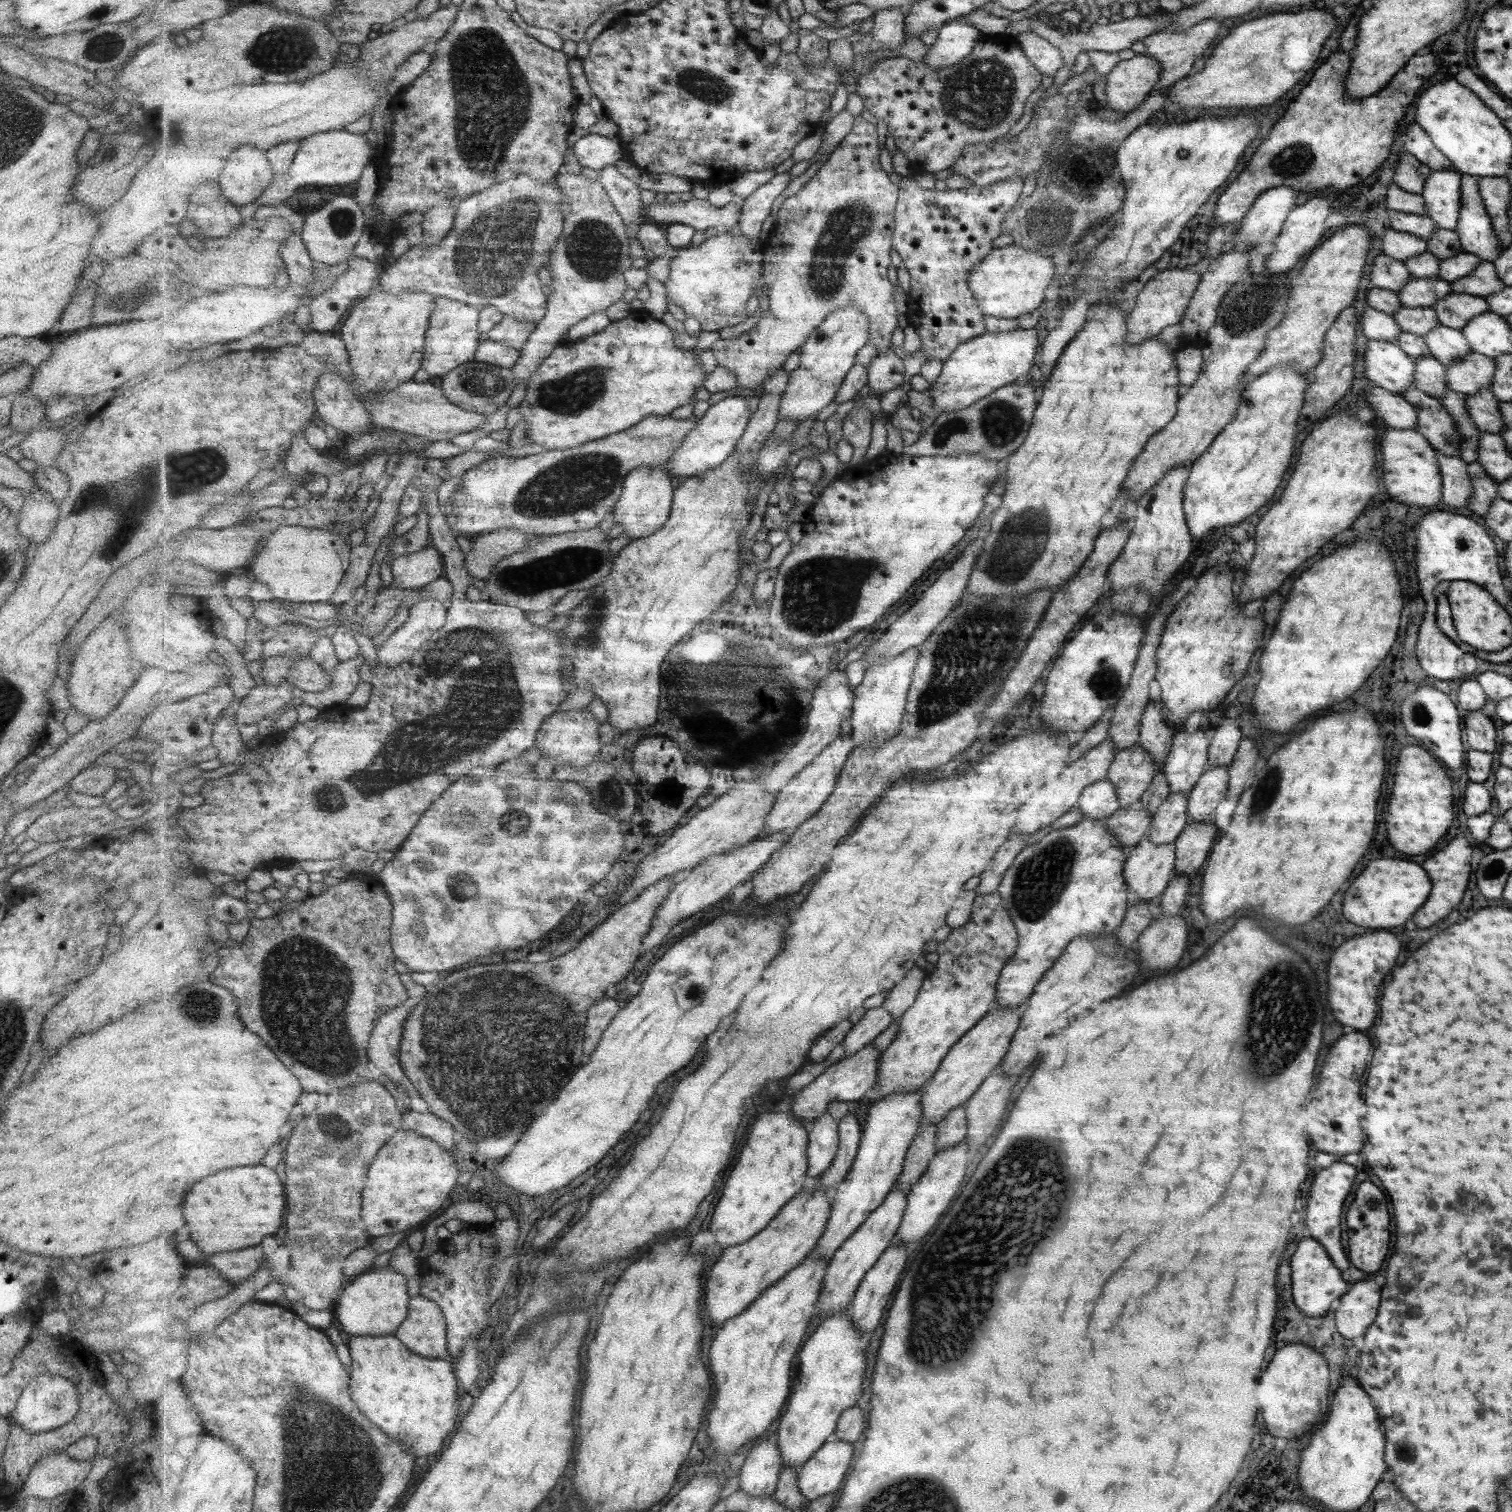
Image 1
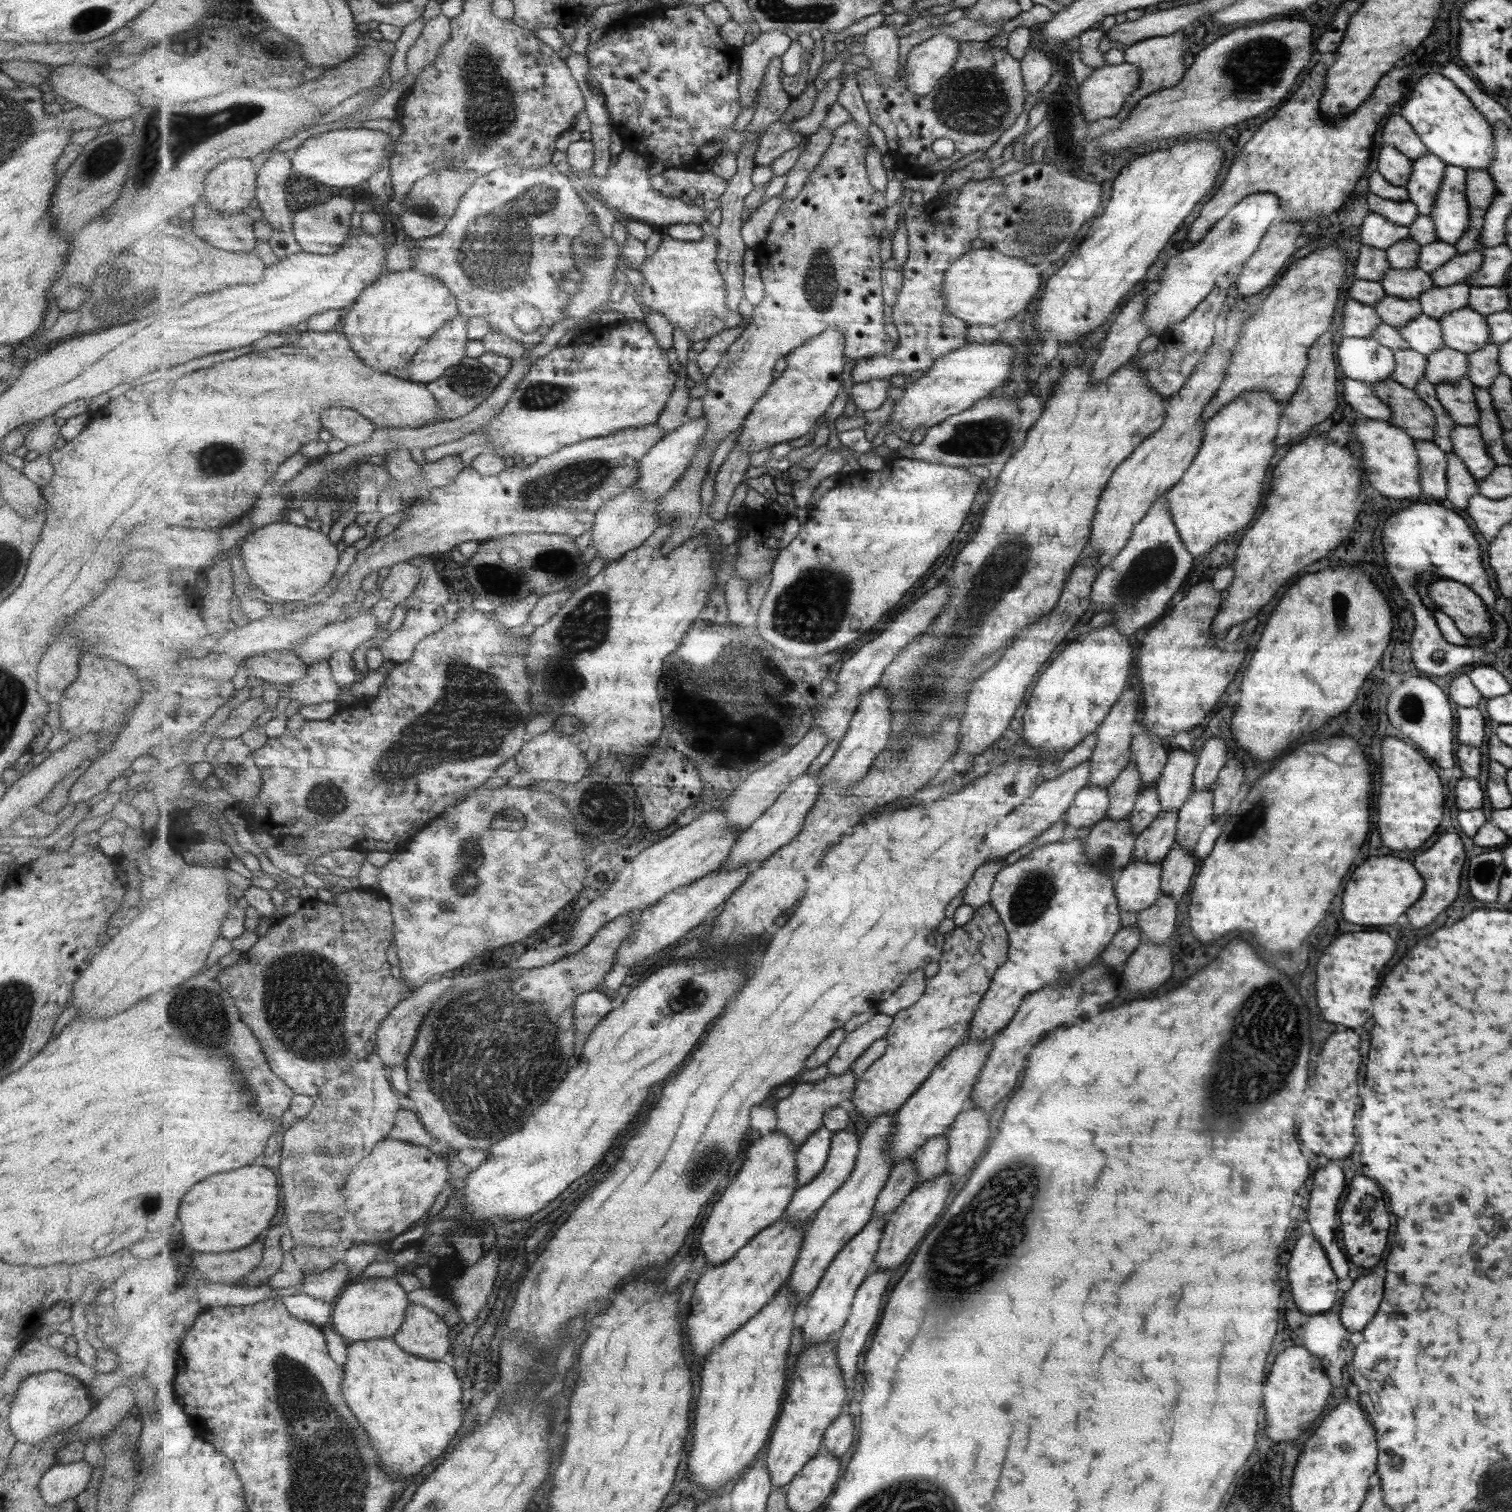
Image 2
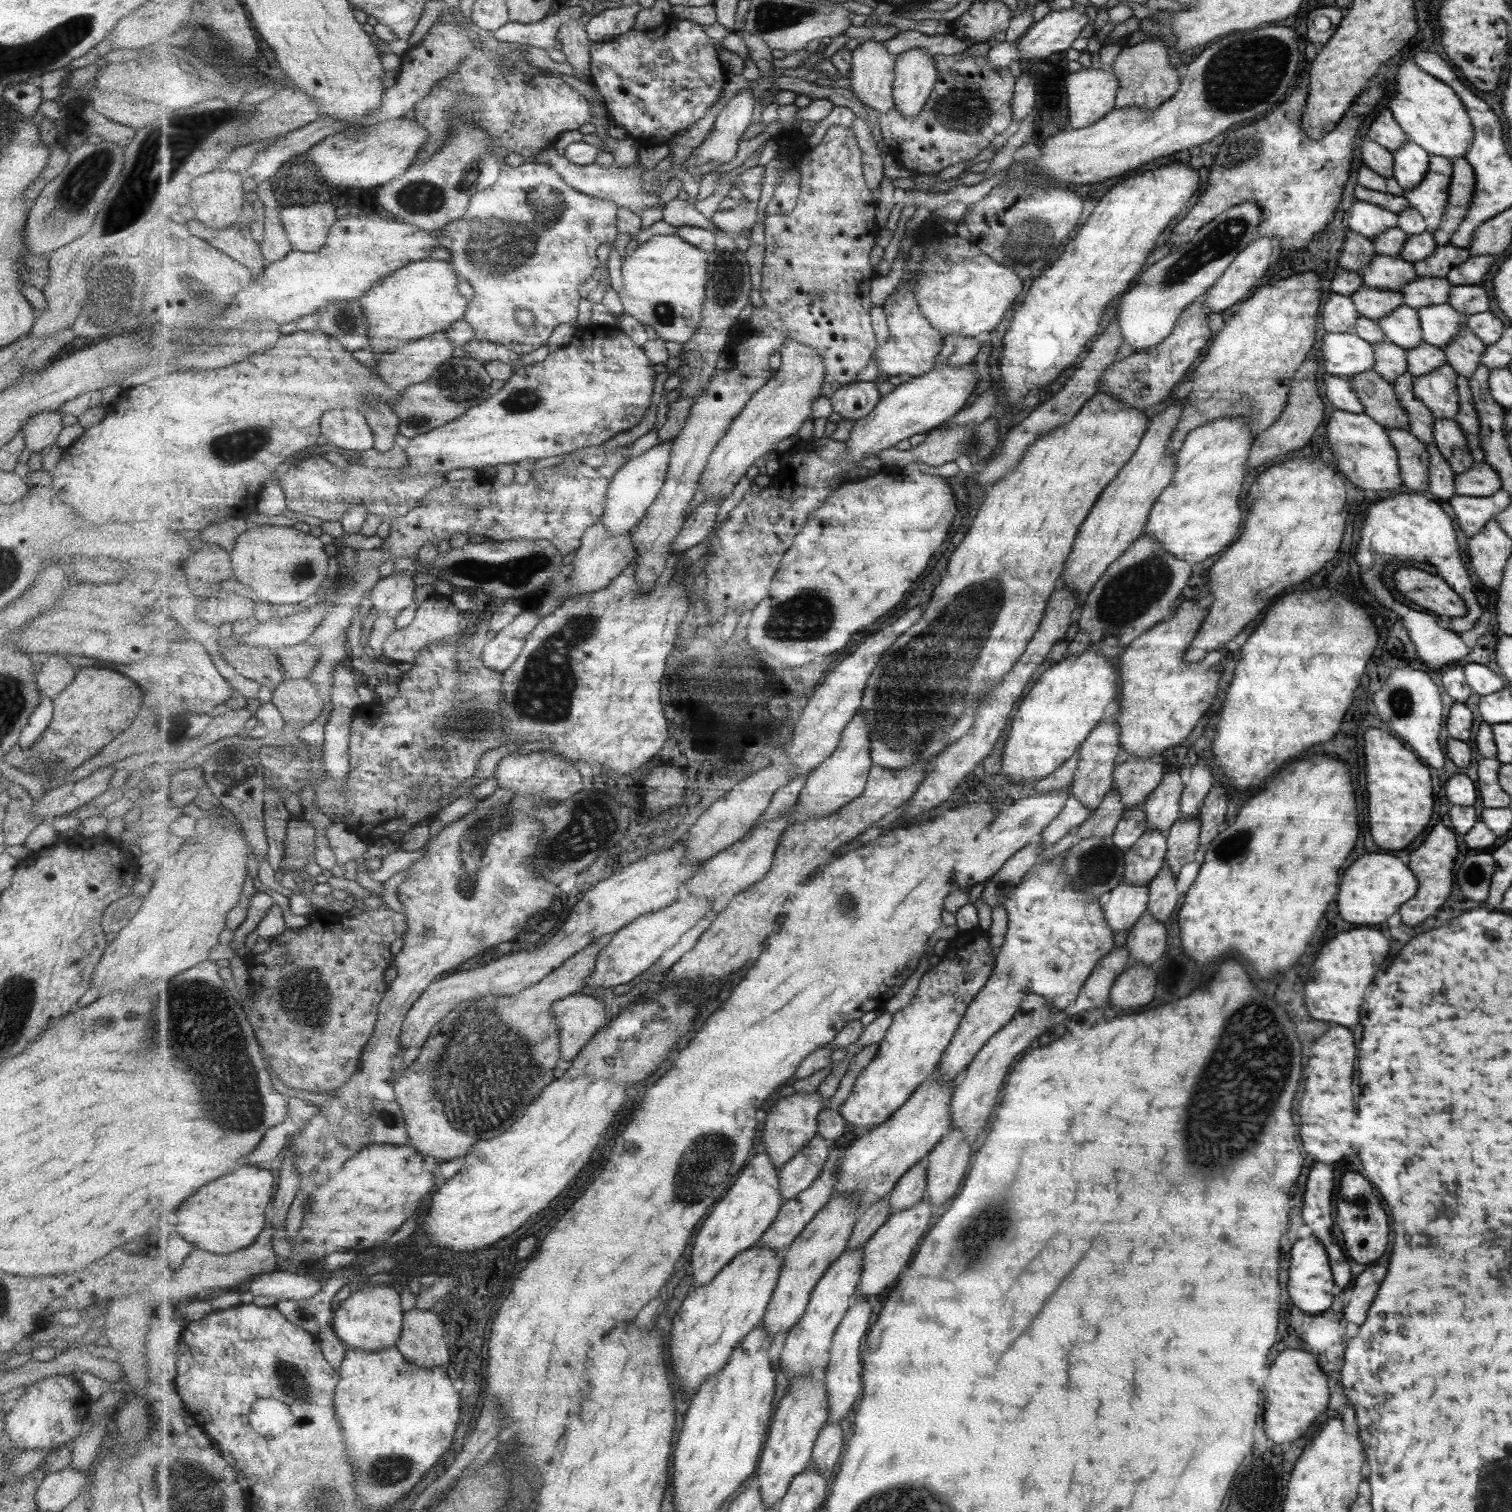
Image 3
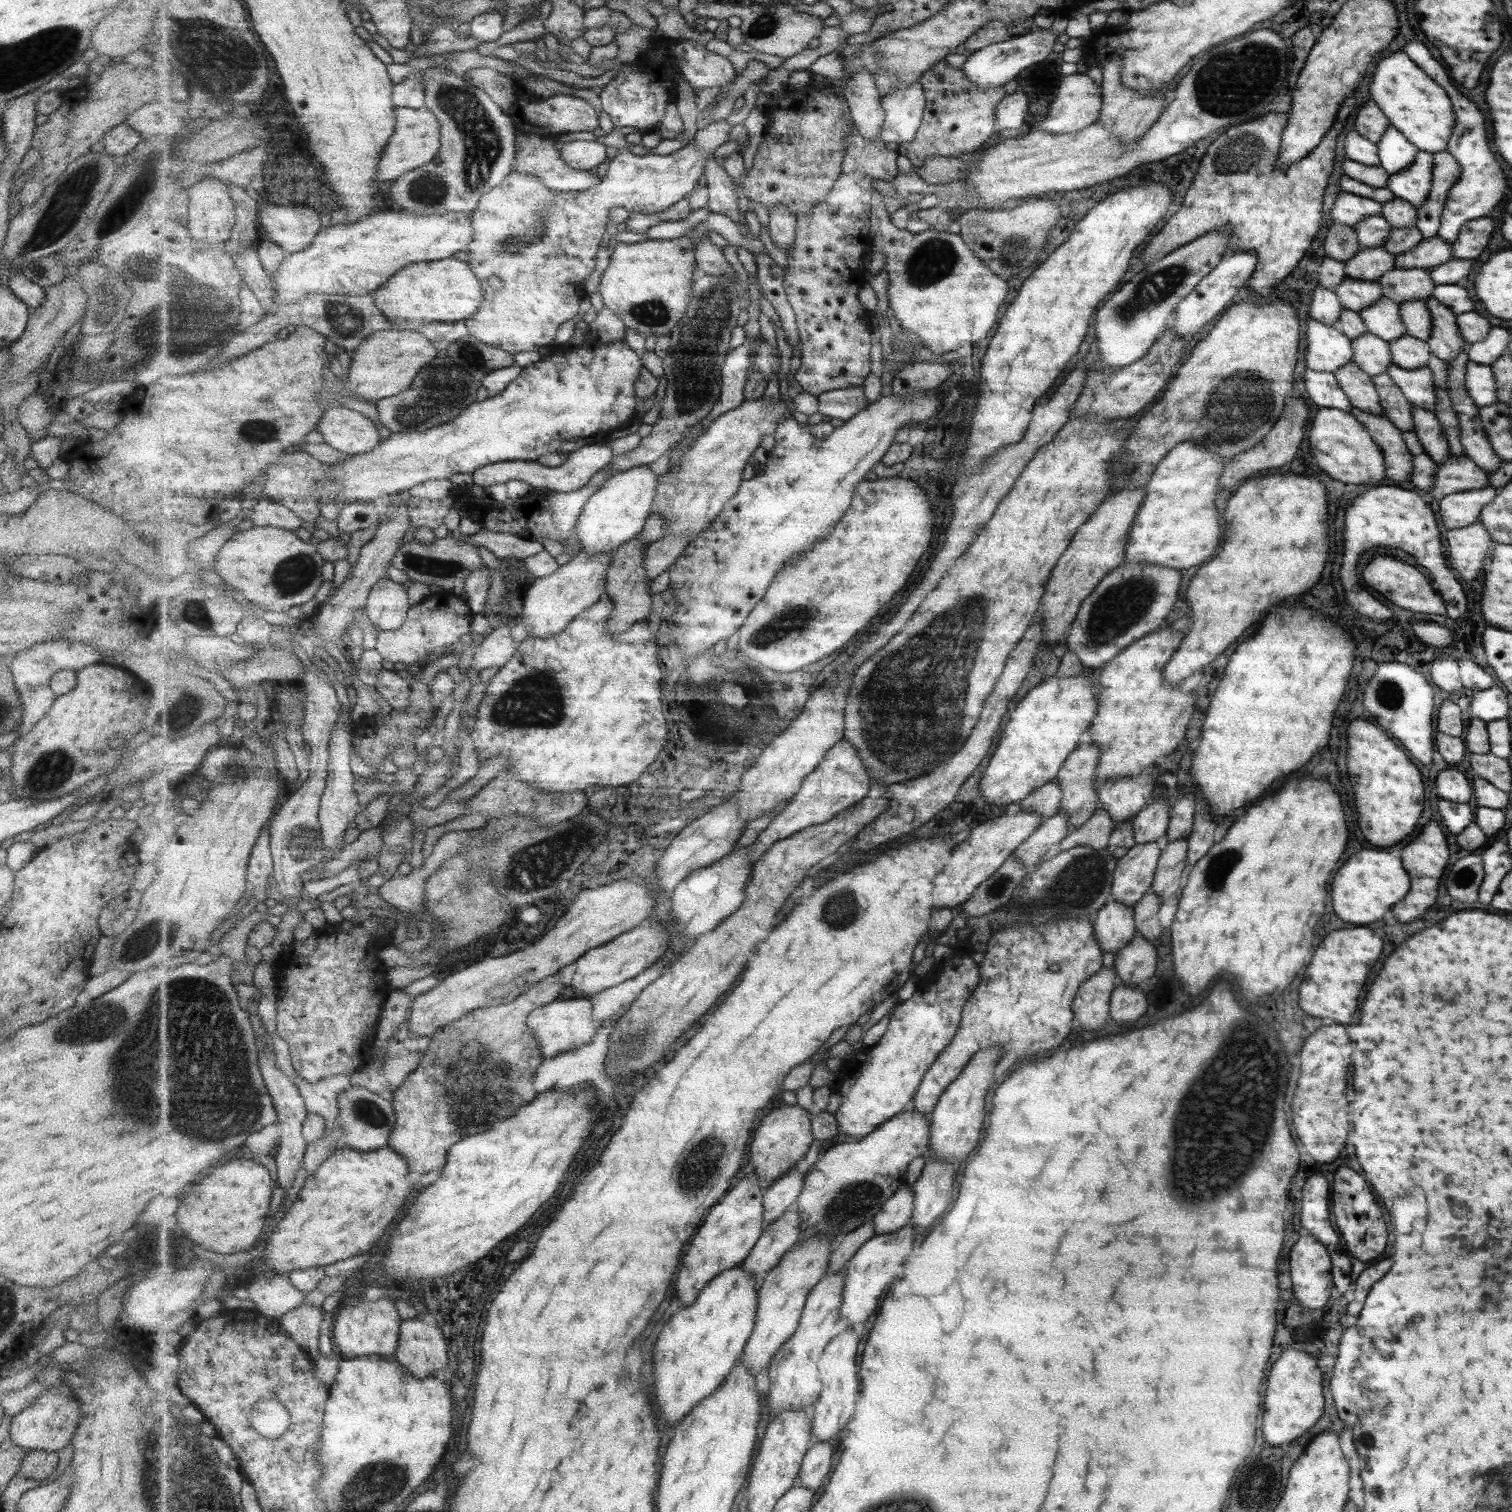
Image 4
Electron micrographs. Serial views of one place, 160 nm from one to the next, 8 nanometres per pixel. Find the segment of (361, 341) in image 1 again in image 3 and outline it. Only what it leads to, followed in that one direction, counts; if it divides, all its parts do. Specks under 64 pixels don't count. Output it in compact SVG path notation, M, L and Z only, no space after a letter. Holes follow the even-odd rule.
M427 258L410 262L376 282L359 299L369 325L367 335L372 354L392 352L398 346L449 330L455 322L463 319L470 300L459 293L457 284L461 280L450 261Z

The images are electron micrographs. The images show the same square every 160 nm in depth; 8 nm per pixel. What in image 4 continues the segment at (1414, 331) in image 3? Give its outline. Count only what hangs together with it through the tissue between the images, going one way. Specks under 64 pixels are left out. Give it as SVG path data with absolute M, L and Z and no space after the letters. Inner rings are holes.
M1382 296L1374 305L1357 313L1365 323L1367 333L1377 335L1379 339L1389 343L1406 335L1399 307L1398 303Z

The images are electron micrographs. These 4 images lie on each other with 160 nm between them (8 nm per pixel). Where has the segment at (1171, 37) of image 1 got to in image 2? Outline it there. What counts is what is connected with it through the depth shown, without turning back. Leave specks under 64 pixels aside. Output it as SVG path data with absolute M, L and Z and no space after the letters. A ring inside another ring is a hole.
M1154 37L1147 41L1140 41L1127 47L1123 51L1123 62L1129 66L1139 68L1139 86L1129 94L1124 106L1120 107L1120 112L1114 118L1121 122L1126 119L1133 106L1155 91L1171 88L1182 81L1181 76L1185 76L1185 66L1183 66L1183 52L1188 50L1169 50L1167 48L1167 37Z

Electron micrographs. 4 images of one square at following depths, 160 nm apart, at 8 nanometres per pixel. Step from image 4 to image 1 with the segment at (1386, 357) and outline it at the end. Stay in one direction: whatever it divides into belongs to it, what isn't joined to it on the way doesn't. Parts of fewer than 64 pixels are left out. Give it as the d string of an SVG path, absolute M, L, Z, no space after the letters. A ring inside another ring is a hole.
M1420 356L1415 359L1415 362L1413 387L1439 401L1448 389L1446 366L1431 356Z

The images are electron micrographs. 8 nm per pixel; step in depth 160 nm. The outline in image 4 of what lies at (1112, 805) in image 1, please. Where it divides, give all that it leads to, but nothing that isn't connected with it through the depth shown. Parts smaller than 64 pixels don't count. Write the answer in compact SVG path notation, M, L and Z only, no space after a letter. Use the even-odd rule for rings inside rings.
M1058 810L1057 814L1043 820L1035 832L1023 841L1011 856L1030 870L1037 864L1039 858L1043 858L1043 854L1050 849L1052 844L1063 840L1069 832L1067 815Z

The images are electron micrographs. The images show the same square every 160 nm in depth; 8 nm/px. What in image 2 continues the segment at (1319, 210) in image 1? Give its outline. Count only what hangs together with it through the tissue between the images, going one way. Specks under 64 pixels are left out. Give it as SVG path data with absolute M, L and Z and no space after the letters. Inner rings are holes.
M1288 220L1281 226L1266 230L1258 248L1245 261L1242 273L1233 283L1237 298L1257 294L1271 284L1271 280L1285 266L1287 256L1295 252L1295 242L1301 238L1304 223Z

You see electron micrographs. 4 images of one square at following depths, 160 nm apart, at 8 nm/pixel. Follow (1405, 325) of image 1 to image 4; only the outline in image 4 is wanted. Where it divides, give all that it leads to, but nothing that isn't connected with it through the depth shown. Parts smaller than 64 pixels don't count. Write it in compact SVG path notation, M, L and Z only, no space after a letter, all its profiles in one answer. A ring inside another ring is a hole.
M1344 278L1333 289L1343 309L1359 312L1374 305L1382 297L1382 287L1376 281L1367 282L1362 279Z

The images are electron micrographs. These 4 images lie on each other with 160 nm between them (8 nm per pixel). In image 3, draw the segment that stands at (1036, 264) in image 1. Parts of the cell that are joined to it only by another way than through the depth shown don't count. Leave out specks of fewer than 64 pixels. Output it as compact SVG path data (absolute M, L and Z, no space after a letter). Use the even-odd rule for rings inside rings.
M957 234L947 236L945 241L934 241L933 246L926 250L926 260L920 266L922 273L916 278L916 293L918 301L925 315L931 324L947 335L975 337L981 332L993 331L993 328L1001 322L1007 308L1015 302L1019 292L1023 290L1023 280L1010 267L995 262L978 249L974 243L967 239L960 238Z

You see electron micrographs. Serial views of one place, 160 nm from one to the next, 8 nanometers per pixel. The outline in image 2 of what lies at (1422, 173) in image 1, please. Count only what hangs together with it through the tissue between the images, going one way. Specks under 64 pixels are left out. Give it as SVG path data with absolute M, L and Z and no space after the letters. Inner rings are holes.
M1383 145L1378 153L1377 172L1392 186L1407 187L1413 161L1394 146Z

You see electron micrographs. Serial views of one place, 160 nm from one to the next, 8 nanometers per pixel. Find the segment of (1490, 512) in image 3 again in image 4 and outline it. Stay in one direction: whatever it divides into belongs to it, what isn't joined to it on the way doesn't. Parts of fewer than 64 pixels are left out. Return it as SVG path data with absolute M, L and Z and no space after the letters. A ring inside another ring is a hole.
M1487 485L1479 490L1466 490L1448 494L1438 501L1439 516L1447 530L1461 529L1478 523L1481 509L1498 493L1498 489Z

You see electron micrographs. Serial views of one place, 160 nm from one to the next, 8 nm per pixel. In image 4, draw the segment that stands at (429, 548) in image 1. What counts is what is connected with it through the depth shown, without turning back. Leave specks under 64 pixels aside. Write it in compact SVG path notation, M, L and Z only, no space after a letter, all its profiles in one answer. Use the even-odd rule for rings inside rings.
M384 579L371 591L365 606L371 622L377 624L382 631L394 631L401 628L407 620L409 609L408 583L397 584L393 580Z

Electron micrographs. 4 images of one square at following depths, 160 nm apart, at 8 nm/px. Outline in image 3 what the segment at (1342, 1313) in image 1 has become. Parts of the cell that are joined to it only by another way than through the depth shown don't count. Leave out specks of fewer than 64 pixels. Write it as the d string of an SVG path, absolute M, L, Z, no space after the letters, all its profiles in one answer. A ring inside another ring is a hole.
M1371 1266L1355 1278L1355 1284L1351 1287L1352 1293L1343 1308L1344 1319L1349 1324L1359 1327L1366 1321L1367 1310L1370 1310L1373 1304L1373 1298L1379 1290L1381 1280L1386 1276L1385 1272L1387 1272L1385 1266Z

